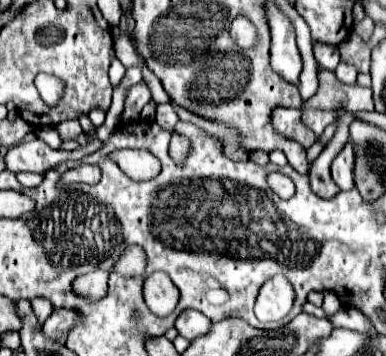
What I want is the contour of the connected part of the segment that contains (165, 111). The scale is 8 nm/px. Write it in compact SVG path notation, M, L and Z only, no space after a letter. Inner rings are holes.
M164 103L164 105L158 105L158 111L156 111L156 123L162 125L162 129L170 129L170 125L174 125L178 121L174 109L170 107L170 103Z

